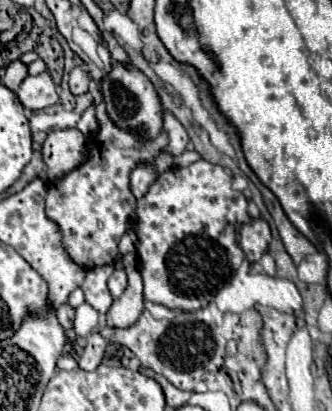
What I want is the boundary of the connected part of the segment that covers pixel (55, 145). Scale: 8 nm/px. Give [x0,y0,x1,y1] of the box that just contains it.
[42,130,86,178]

